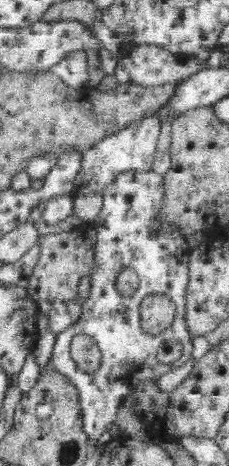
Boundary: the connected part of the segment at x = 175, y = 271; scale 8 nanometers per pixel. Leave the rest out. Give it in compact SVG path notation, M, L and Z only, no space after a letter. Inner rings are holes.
M131 171L118 174L101 194L104 204L94 221L95 264L89 274L89 296L83 302L79 320L69 326L67 334L59 333L54 343L51 363L79 391L84 431L93 439L106 438L109 426L117 418L117 408L138 384L157 380L166 372L183 366L191 357L193 339L185 323L185 288L192 248L178 226L158 222L167 201L164 182L164 175L155 171ZM123 269L135 271L139 279L138 288L130 297L123 296L116 287L117 277ZM149 295L169 297L176 306L171 326L155 335L145 332L141 324L140 304ZM74 334L87 334L97 342L101 359L93 374L78 369L71 358L69 349ZM169 340L183 346L182 355L173 363L160 363L157 359L159 346Z

